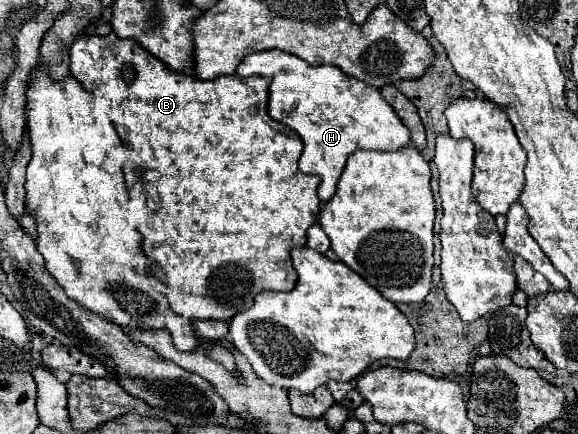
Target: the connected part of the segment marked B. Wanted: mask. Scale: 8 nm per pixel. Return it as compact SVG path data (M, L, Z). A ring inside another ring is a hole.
M113 30L107 36L89 36L79 38L71 54L71 74L81 80L81 86L89 90L89 94L101 94L105 98L103 108L117 132L117 138L121 140L121 172L125 174L125 184L129 190L129 202L123 212L123 226L129 228L129 234L141 236L143 254L147 254L149 260L149 278L163 282L169 288L169 304L177 314L183 314L185 318L197 318L197 320L231 320L241 310L247 310L253 304L255 294L261 290L293 290L297 274L291 268L291 256L289 250L295 246L305 246L307 240L307 228L317 222L319 218L319 198L317 198L317 186L321 178L299 174L297 160L303 150L303 142L297 136L297 132L289 130L287 126L273 122L267 114L267 88L271 78L265 76L249 76L249 78L237 78L237 76L219 76L215 80L199 80L189 74L177 74L169 70L159 58L149 54L147 50L141 50L137 42L129 42L125 38L117 38ZM125 64L135 66L135 80L131 86L127 86L121 78L121 68Z

